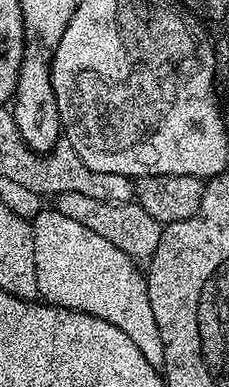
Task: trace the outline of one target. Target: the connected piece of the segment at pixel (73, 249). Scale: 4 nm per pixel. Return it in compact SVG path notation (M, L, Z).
M49 209L49 211L40 211L36 215L36 219L31 220L32 236L34 237L34 274L38 276L37 296L43 302L52 304L53 307L65 307L71 311L81 311L82 313L90 313L94 317L102 317L102 321L110 321L110 325L118 325L118 329L122 329L122 333L126 333L126 337L130 337L130 341L134 341L134 345L138 345L138 349L142 349L142 357L146 357L146 361L150 361L150 365L154 365L157 369L164 366L164 354L162 353L162 333L158 333L158 321L154 321L154 309L150 309L150 297L148 296L148 280L143 270L139 271L137 264L126 253L122 253L122 249L114 249L114 245L110 245L110 241L106 241L106 237L102 237L98 233L94 233L94 229L86 229L86 225L81 225L79 221L74 221L71 217L66 217L62 212Z

